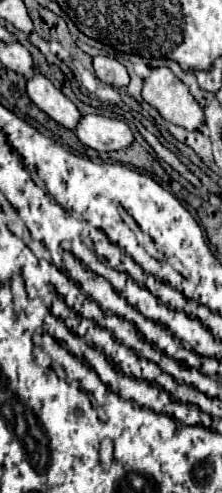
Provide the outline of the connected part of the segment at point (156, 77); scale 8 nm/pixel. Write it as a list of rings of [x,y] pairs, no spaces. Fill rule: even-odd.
[[[167,67],[151,71],[145,79],[141,95],[169,123],[175,123],[187,131],[197,131],[203,123],[203,109]]]

